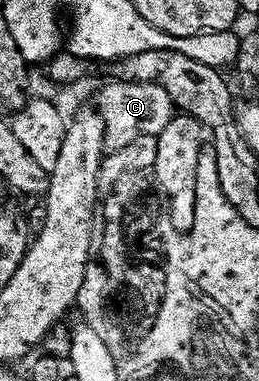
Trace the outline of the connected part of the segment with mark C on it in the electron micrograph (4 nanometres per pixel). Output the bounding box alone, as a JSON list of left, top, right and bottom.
[96,82,176,151]

